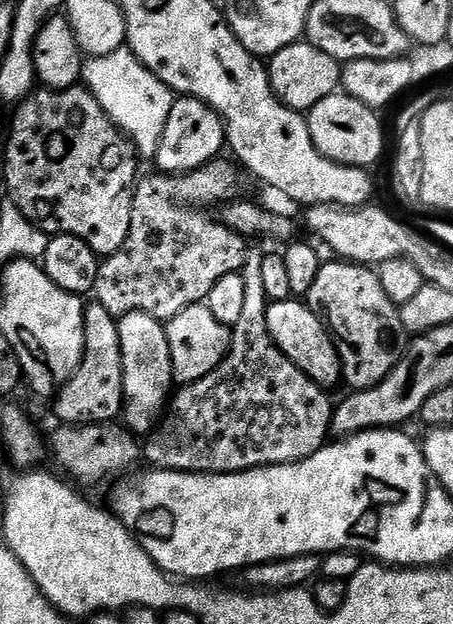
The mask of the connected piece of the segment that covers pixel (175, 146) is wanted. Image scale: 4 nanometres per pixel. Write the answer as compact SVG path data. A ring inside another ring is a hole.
M178 97L172 105L172 113L168 113L164 137L160 141L160 149L155 153L153 162L158 163L159 172L168 175L186 175L187 172L200 169L206 163L219 158L226 146L226 130L222 119L210 105L200 99Z

